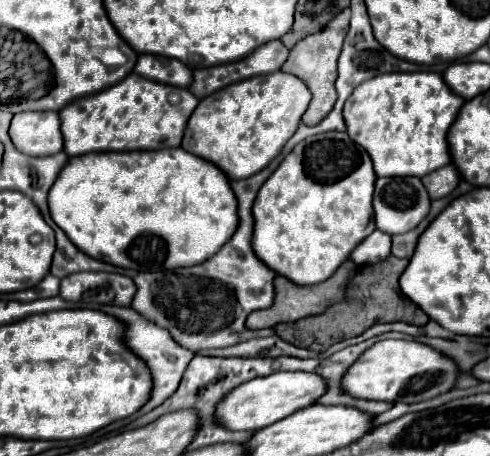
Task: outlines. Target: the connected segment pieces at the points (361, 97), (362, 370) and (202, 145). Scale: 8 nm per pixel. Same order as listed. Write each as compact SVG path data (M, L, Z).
M430 71L384 73L358 85L354 93L346 99L342 115L350 139L358 141L358 145L362 145L370 153L378 177L404 177L404 175L424 177L450 163L446 133L454 123L462 105L464 99L454 95L438 73L430 73Z
M376 341L342 375L342 391L358 399L416 403L450 391L456 383L458 367L452 359L416 341Z
M282 71L232 83L198 103L186 125L182 149L218 165L230 181L246 179L262 171L282 151L298 129L310 97L302 79Z

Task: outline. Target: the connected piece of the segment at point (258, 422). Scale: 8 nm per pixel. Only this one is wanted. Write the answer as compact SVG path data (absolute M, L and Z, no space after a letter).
M286 371L286 373L274 373L258 379L250 379L236 389L232 389L226 397L222 397L216 405L214 417L220 427L230 431L254 431L262 429L266 425L272 425L274 421L280 421L288 417L290 413L314 405L314 401L326 391L326 383L322 377L314 373L304 371Z

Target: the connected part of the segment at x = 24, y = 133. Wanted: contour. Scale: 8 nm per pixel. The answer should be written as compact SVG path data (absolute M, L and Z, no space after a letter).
M18 113L12 117L10 139L18 151L42 157L62 151L58 113Z

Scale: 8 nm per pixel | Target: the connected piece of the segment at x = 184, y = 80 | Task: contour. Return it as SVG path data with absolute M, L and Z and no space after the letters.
M140 53L134 71L140 73L142 77L148 77L148 79L154 79L166 85L188 87L192 81L192 71L186 65L182 65L182 61L176 61L172 57Z

